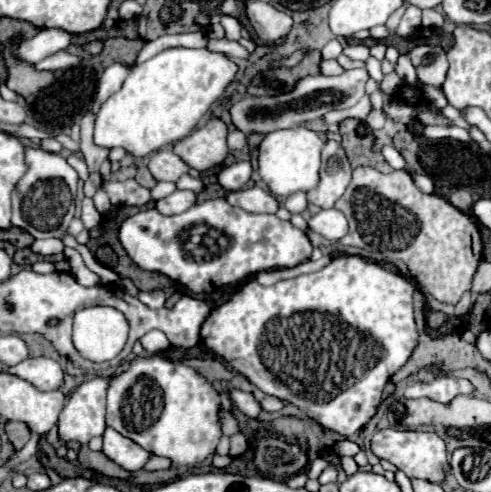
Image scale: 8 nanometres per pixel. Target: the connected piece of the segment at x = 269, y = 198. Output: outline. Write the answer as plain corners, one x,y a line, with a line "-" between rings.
246,188
246,190
238,190
238,192
228,192
226,202
230,206
238,206
252,214
260,214
260,212
276,214
276,210
278,210
276,198
262,188

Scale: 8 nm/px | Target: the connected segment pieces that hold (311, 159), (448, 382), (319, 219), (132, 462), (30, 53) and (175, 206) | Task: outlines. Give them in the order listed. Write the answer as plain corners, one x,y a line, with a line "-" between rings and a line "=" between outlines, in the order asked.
304,126
274,130
272,134
266,134
262,144
258,146
258,174
276,198
288,198
296,192
308,192
318,182
322,146
324,140
318,136
318,132
312,132
=
440,376
440,378
434,378
432,382
410,384
404,392
406,398
430,398
430,400
436,400
442,404
448,404
458,394
472,396
474,394
472,382
454,378
454,376
=
336,208
330,210
320,210
318,214
314,214
308,220
308,226
322,234
326,240
340,240
346,232
348,232
348,220
344,218
344,214
=
106,428
104,432
104,448
102,452
114,460
118,466
122,466
124,470
136,472
142,470
144,464
150,460
152,454
148,454
148,450
144,450
142,446
136,446
136,442
132,442
130,438
124,438
120,432
=
40,30
34,38
30,40
22,40
14,54
30,64
38,64
40,60
44,60
46,56
52,56
56,52
62,52
70,46
72,34
68,34
66,30
=
176,190
170,196
156,202
156,210
162,214
182,214
196,204
196,194
190,190

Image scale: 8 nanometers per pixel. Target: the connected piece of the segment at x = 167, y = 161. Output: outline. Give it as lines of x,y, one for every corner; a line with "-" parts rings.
162,148
152,154
152,158
148,162
148,170
152,172
156,182
160,182
160,180
176,182
182,174
188,172
188,164
182,158
178,158
172,150

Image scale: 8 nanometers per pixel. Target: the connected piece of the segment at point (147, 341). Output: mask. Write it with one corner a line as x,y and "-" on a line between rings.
160,330
148,332
140,342
142,342
142,346
144,346
144,350
146,350
148,354
160,354
160,352
164,352
164,350
170,346
166,334
160,332

